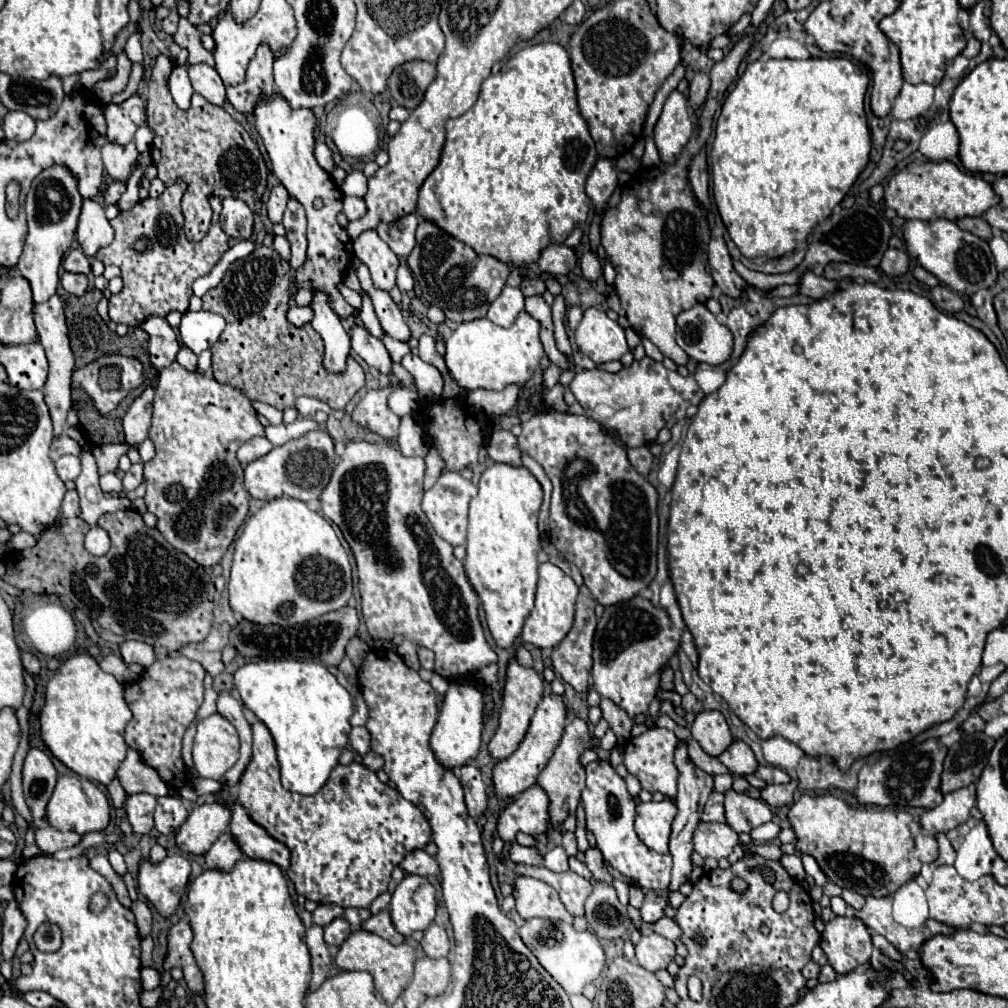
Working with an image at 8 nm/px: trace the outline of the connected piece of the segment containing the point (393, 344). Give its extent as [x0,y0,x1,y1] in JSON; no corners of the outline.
[384,336,410,364]

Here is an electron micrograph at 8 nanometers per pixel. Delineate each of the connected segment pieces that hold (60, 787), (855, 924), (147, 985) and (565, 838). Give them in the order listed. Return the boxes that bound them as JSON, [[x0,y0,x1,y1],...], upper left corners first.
[[46,774,110,834],[820,916,872,974],[142,970,162,990],[562,832,578,856]]

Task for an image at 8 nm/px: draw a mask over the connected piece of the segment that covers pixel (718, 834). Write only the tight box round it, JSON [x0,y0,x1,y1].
[692,822,738,858]

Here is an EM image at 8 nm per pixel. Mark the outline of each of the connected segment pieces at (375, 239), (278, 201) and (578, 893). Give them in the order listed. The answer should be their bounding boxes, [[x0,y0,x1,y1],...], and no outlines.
[[354,230,398,292],[266,184,290,222],[514,864,592,916]]

